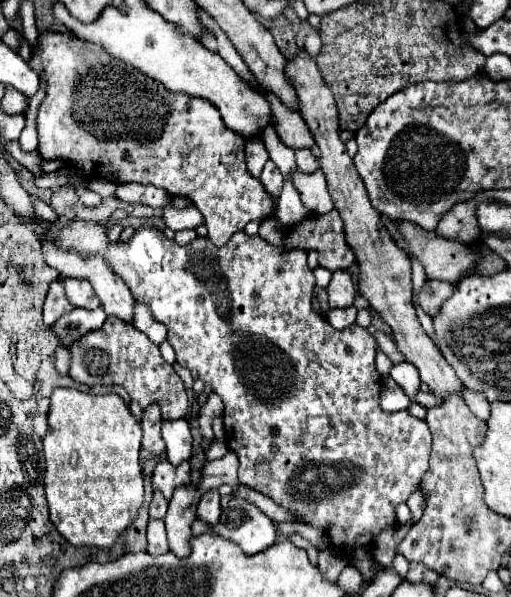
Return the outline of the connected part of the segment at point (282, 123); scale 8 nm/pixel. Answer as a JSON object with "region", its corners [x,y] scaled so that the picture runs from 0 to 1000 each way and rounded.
{"region":[[[530,154],[509,157],[528,173],[538,194],[538,218],[558,243],[579,251],[597,246],[607,248],[618,241],[585,189],[564,183]]]}

